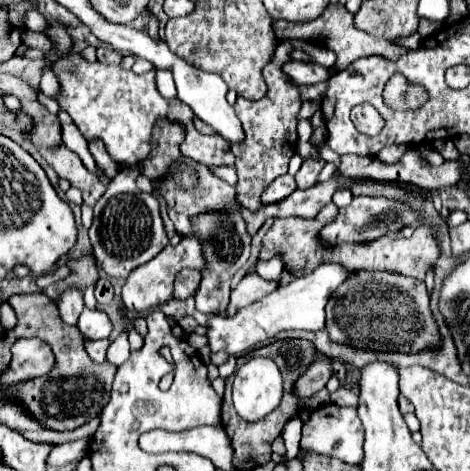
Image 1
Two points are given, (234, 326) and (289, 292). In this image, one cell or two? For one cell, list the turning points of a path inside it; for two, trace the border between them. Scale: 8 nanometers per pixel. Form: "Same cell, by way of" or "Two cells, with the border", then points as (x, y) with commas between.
Same cell, by way of (251, 321)

